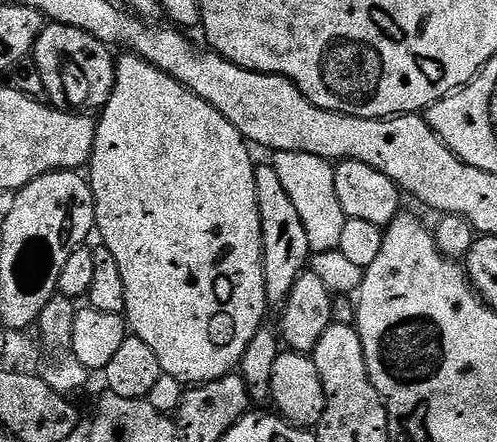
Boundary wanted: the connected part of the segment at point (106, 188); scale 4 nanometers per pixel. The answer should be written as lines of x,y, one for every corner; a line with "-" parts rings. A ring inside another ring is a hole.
126,52
117,59
114,67
114,90
110,94
110,99
106,101
100,113
96,118
94,128
94,151
90,154
88,163
88,181
90,191
94,197
94,225
96,227
97,237
100,239
101,245
108,248
108,252
112,252
112,256
116,256
116,264
120,268
120,277
124,279
124,304
126,305
126,313
124,315
129,333
133,337
144,340
144,344
148,344
148,348
152,348
152,352
156,352
156,360
160,360
160,368
163,375
167,379
175,378
178,382
186,382
185,384
201,384
211,382
217,378
223,378
225,374
231,373
241,363
244,356
244,348
248,348
248,344
252,340
252,336
256,336
256,332
263,329
268,313
266,305
266,281
264,280
264,268
262,267
262,229
260,228
260,208
258,207
258,197
256,196
256,162
250,159
251,147
240,132
236,132
236,128
232,128
232,124
228,124
228,120
224,120
224,116
220,116
220,112
216,112
216,108
212,108
212,104
208,104
204,100
200,100
200,96
196,96
188,88
184,88
184,84
180,84
172,76
168,76
164,72
160,72
160,68
156,68
152,64
148,64
148,60
144,60
140,56

